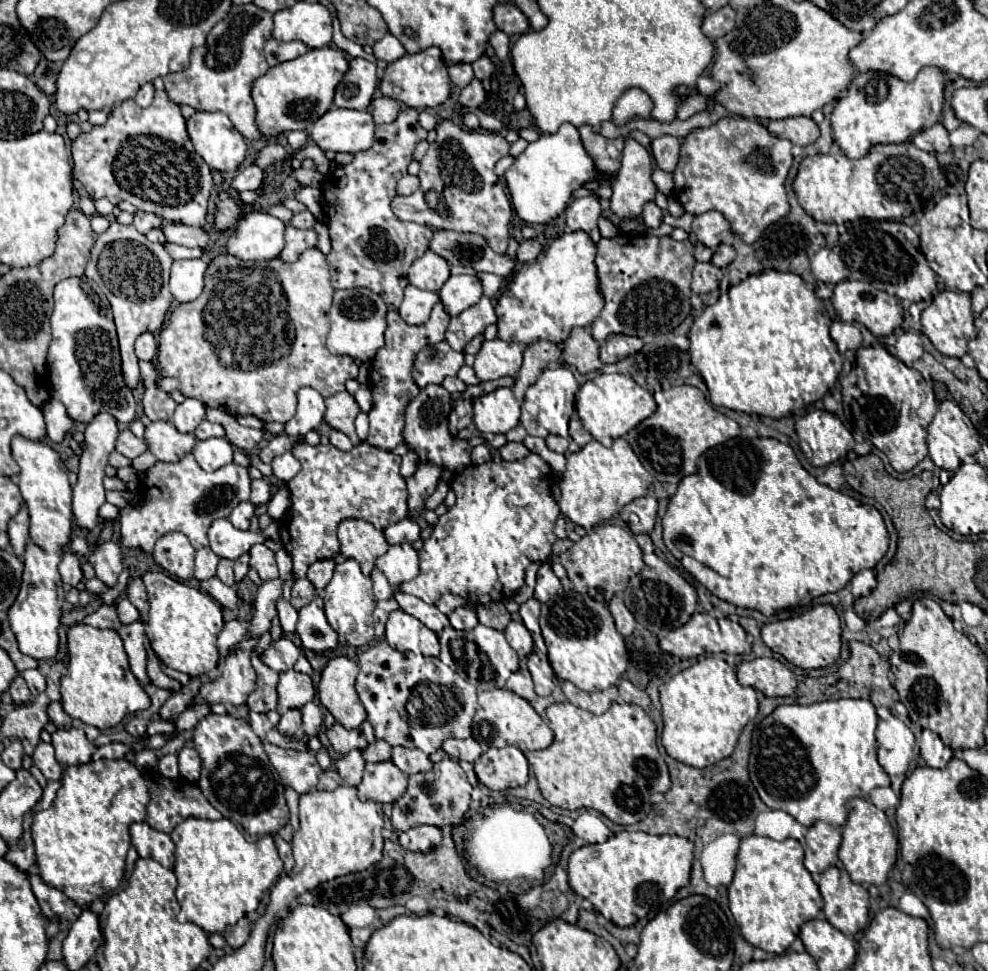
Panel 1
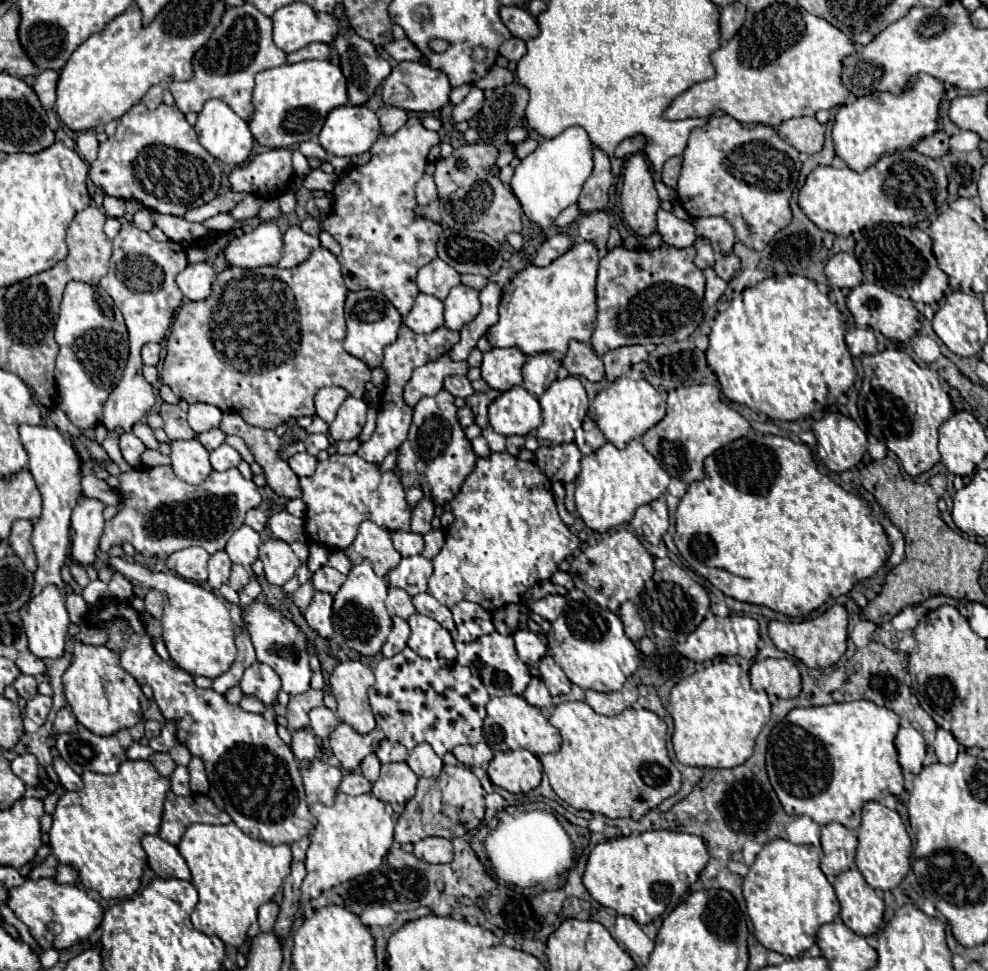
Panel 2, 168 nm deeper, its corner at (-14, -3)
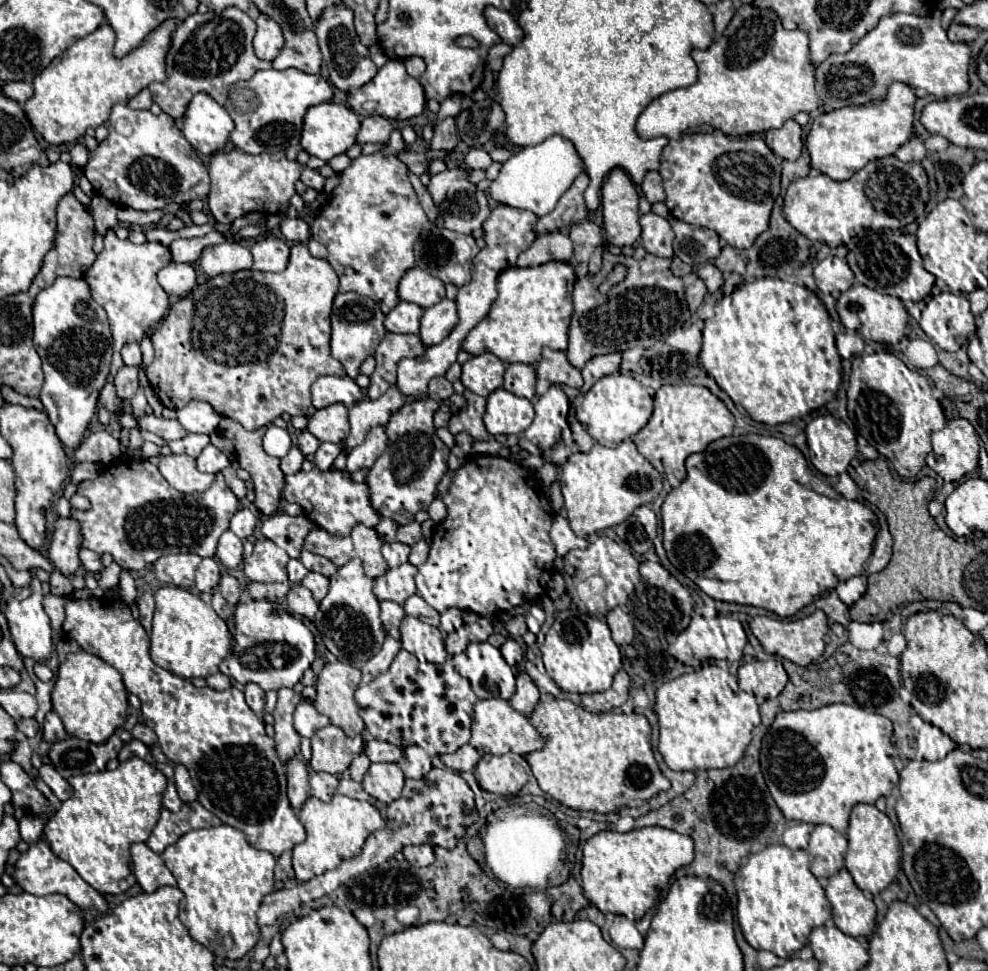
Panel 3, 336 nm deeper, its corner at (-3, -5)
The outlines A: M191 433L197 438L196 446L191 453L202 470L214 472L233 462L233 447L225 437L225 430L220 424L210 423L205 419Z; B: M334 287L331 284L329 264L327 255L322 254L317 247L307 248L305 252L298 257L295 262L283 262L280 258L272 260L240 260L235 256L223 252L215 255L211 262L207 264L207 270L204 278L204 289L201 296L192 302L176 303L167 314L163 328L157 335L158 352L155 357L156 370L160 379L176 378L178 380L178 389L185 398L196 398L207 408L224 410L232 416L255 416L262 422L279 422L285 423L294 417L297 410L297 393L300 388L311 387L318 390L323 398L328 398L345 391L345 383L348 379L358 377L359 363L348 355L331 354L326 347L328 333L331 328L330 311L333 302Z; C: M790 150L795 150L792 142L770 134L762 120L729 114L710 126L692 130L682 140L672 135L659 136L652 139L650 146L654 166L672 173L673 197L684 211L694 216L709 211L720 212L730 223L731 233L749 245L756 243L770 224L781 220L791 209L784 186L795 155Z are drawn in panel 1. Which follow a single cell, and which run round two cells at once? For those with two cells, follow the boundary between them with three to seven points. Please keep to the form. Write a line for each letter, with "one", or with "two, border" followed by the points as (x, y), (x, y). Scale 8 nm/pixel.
A: two, border (224, 437), (213, 436), (197, 441)
B: one
C: two, border (682, 140), (680, 142), (677, 163), (672, 172)

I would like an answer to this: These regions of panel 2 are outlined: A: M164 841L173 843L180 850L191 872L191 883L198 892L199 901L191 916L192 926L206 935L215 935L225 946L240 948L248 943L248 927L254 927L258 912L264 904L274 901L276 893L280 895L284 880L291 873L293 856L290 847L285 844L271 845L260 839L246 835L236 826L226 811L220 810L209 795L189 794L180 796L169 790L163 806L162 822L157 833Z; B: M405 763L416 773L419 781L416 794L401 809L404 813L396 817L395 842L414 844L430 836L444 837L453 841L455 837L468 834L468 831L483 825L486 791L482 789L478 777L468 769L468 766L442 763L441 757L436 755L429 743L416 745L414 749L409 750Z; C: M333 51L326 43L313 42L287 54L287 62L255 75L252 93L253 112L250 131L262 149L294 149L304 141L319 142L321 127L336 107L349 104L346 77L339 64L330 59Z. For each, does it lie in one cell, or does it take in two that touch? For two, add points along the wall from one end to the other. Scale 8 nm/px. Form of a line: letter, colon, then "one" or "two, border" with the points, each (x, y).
A: two, border (231, 822), (224, 824), (194, 822), (183, 832), (177, 845)
B: two, border (445, 764), (434, 778), (419, 778)
C: two, border (328, 60), (323, 58), (293, 63), (286, 62)

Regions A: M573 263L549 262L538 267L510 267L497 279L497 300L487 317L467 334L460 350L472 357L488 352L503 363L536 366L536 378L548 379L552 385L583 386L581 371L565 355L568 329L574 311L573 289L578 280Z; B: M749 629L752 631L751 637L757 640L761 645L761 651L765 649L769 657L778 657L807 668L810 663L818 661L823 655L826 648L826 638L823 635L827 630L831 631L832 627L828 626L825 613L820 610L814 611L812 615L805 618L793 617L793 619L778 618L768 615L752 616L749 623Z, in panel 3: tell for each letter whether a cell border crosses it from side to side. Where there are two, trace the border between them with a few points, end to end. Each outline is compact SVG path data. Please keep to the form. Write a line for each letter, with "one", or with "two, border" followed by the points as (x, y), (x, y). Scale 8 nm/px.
A: two, border (564, 352), (545, 347), (541, 351), (540, 359), (536, 365)
B: one

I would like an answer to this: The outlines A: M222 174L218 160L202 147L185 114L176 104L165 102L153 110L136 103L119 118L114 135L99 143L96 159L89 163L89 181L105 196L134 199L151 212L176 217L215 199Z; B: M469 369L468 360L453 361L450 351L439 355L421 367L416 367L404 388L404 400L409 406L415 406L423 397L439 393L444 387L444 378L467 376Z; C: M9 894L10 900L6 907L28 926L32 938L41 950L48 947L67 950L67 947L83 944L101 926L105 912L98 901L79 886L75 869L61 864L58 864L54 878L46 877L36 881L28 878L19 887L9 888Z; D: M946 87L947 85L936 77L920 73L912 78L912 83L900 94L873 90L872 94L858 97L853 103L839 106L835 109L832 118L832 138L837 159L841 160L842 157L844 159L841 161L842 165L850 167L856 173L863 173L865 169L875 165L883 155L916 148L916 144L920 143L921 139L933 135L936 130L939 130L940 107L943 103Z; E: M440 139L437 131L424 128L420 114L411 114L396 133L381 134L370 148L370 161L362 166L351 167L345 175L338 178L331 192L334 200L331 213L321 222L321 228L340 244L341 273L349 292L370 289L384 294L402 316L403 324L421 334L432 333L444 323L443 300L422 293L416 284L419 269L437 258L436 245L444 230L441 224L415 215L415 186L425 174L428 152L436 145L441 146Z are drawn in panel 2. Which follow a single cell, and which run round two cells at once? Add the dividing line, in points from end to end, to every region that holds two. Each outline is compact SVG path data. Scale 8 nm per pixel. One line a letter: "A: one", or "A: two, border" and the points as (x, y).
A: one
B: one
C: two, border (54, 878), (60, 882), (78, 885)
D: one
E: two, border (421, 292), (414, 299), (411, 308), (404, 318)

